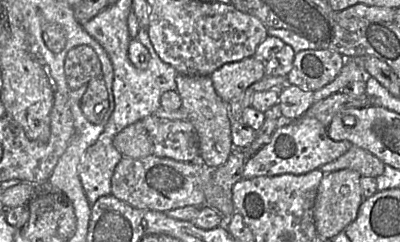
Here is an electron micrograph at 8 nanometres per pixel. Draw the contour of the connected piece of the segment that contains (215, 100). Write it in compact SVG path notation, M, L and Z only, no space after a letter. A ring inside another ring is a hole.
M178 73L176 84L176 92L182 100L182 109L187 112L187 120L195 127L199 138L200 162L215 170L225 164L234 150L231 138L232 118L228 103L219 97L209 76L192 76Z

